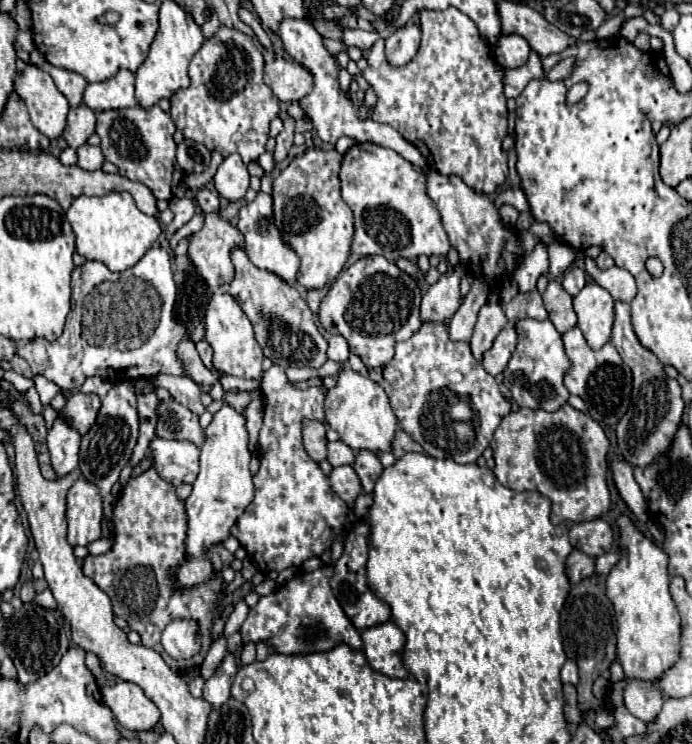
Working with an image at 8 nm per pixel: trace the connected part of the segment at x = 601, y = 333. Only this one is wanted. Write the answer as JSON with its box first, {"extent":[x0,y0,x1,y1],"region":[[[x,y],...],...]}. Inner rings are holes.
{"extent":[573,284,613,348],"region":[[[587,284],[575,298],[573,308],[577,314],[577,326],[581,328],[591,348],[601,348],[611,338],[613,326],[613,298],[599,284]]]}

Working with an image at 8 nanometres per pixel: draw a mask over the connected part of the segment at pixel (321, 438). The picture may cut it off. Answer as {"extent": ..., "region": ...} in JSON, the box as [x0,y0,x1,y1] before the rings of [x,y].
{"extent":[301,420,327,462],"region":[[[303,420],[301,424],[301,432],[303,432],[303,446],[307,450],[307,454],[319,462],[325,460],[327,456],[327,438],[325,438],[325,426],[317,420]]]}

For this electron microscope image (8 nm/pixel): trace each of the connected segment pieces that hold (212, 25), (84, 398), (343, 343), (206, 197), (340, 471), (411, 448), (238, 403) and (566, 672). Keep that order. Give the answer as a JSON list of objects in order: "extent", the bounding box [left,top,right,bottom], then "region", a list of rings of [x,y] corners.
[{"extent":[202,7,220,39],"region":[[[210,7],[210,15],[205,22],[205,24],[202,26],[202,32],[205,39],[211,38],[215,32],[219,29],[220,21],[217,17],[217,14],[215,10]]]},{"extent":[59,392,101,436],"region":[[[75,392],[69,396],[63,410],[59,410],[59,416],[71,424],[81,436],[89,432],[89,428],[95,424],[97,412],[101,408],[101,398],[97,394],[83,394]]]},{"extent":[327,336,349,364],"region":[[[331,336],[327,342],[329,342],[327,358],[335,360],[339,364],[347,362],[347,358],[349,358],[349,344],[347,344],[347,340],[343,336]]]},{"extent":[195,188,219,212],"region":[[[199,188],[195,192],[195,200],[203,212],[217,212],[219,210],[219,194],[209,188]]]},{"extent":[329,466,361,506],"region":[[[337,466],[337,468],[333,468],[331,474],[329,474],[329,484],[331,484],[333,492],[343,502],[353,506],[359,490],[361,490],[361,482],[359,482],[359,476],[355,474],[355,470],[351,466]]]},{"extent":[393,430,423,452],"region":[[[397,430],[395,434],[395,440],[393,440],[393,452],[397,450],[403,450],[403,452],[423,452],[423,448],[411,440],[411,436],[403,430]]]},{"extent":[223,392,249,412],"region":[[[227,392],[223,402],[235,406],[235,408],[241,410],[241,412],[245,412],[245,408],[247,408],[247,404],[249,404],[249,392]]]},{"extent":[561,660,579,686],"region":[[[567,660],[563,664],[563,668],[561,668],[561,680],[563,680],[563,684],[573,684],[573,686],[579,684],[579,670],[575,668],[573,660]]]}]

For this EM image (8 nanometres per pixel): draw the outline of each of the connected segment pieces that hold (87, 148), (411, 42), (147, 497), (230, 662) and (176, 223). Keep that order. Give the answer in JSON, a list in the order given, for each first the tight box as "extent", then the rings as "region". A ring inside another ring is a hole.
[{"extent":[75,144,105,170],"region":[[[83,144],[75,152],[77,152],[77,166],[83,170],[99,170],[105,162],[105,156],[99,146]]]},{"extent":[387,24,421,66],"region":[[[407,24],[387,38],[387,60],[393,66],[405,66],[419,50],[421,30],[417,24]]]},{"extent":[83,468,227,672],"region":[[[149,468],[145,474],[137,478],[131,478],[125,484],[113,508],[113,522],[115,522],[113,548],[103,556],[87,556],[83,562],[83,574],[89,576],[111,598],[113,614],[129,622],[129,628],[141,636],[141,644],[155,648],[159,654],[163,654],[159,642],[161,632],[173,618],[199,620],[203,628],[201,652],[195,658],[181,662],[181,666],[171,656],[165,656],[165,662],[173,672],[201,666],[213,642],[211,630],[213,630],[213,622],[219,618],[217,606],[223,604],[227,582],[219,574],[213,574],[211,580],[199,586],[173,590],[175,584],[173,570],[183,560],[187,560],[187,548],[185,548],[187,516],[185,516],[185,504],[175,494],[175,486],[167,484],[153,468]],[[131,606],[133,606],[133,618],[131,618]]]},{"extent":[203,654,237,708],"region":[[[227,654],[217,672],[205,682],[203,698],[213,704],[213,708],[221,708],[231,696],[231,684],[237,672],[237,660],[233,654]]]},{"extent":[165,198,195,240],"region":[[[173,198],[173,200],[169,202],[169,208],[173,210],[175,218],[173,218],[173,222],[165,228],[165,238],[167,238],[167,240],[169,240],[183,224],[187,224],[187,222],[193,218],[193,214],[195,214],[195,204],[193,204],[193,200],[189,200],[189,198]]]}]

